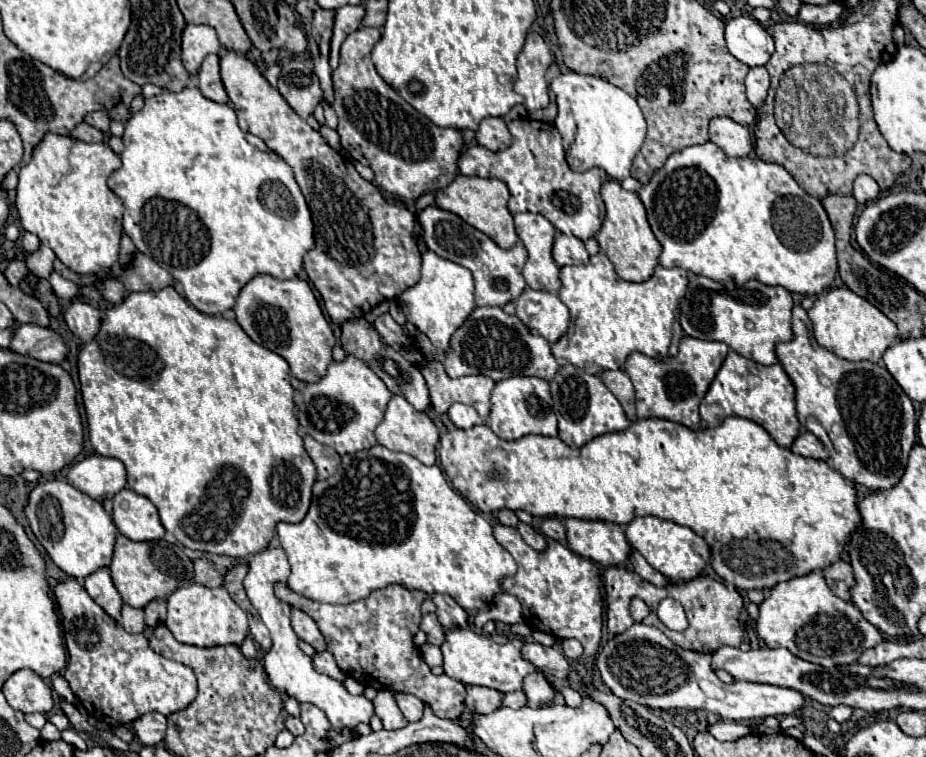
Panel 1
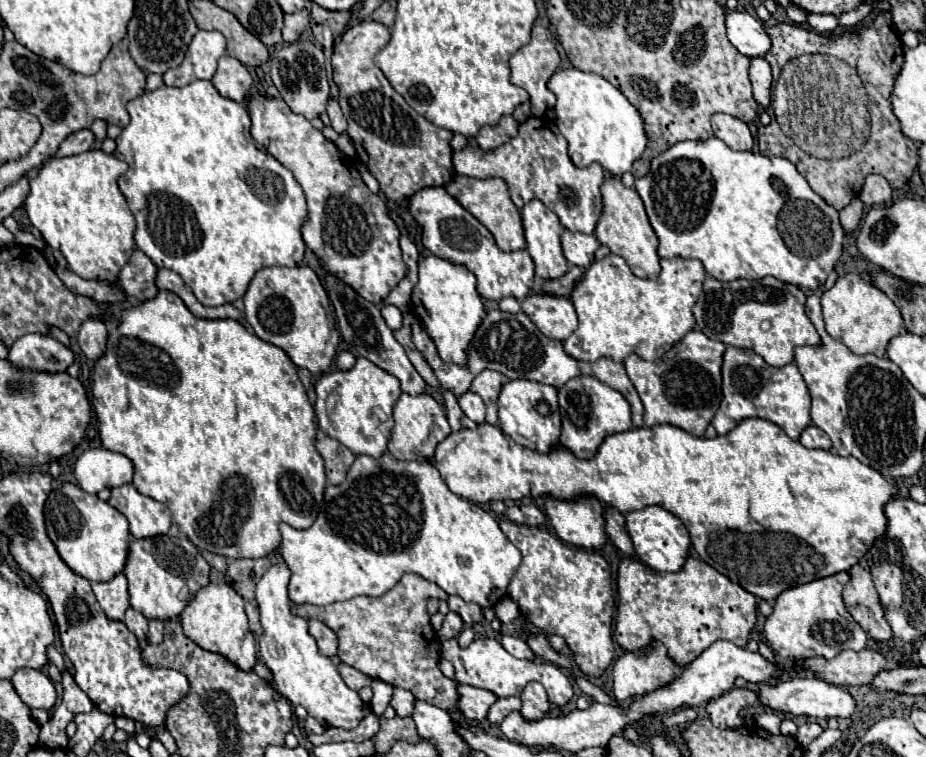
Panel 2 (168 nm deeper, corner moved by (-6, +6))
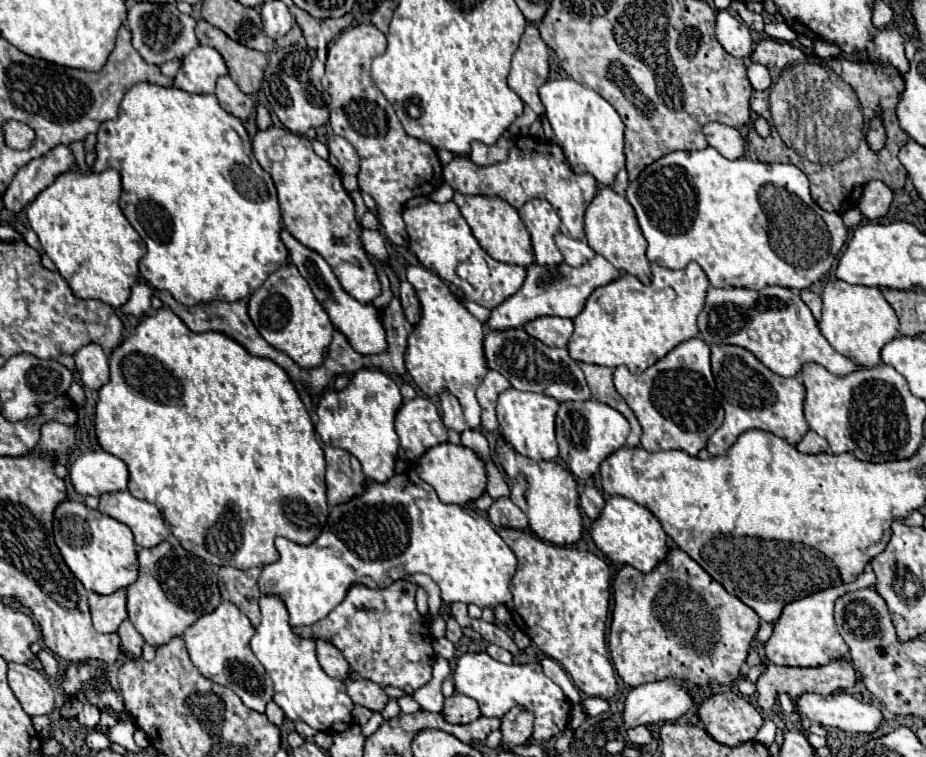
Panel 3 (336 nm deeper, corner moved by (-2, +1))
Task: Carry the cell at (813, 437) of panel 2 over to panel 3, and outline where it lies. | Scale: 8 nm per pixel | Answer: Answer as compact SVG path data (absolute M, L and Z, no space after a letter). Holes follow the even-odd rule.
M809 431L799 443L797 443L797 449L801 453L827 453L829 451L829 445L823 437L819 437L815 431Z

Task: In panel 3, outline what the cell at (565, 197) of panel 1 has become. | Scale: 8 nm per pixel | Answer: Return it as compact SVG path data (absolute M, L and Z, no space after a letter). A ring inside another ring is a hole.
M519 137L515 145L509 149L507 161L497 165L487 165L487 167L475 165L469 157L455 155L455 159L443 167L443 177L459 193L499 195L515 209L521 209L529 199L535 197L545 199L557 211L567 235L581 241L585 239L585 231L583 231L585 209L595 197L597 181L591 173L583 173L583 175L573 173L569 163L565 161L561 147L551 141L539 141L535 137Z

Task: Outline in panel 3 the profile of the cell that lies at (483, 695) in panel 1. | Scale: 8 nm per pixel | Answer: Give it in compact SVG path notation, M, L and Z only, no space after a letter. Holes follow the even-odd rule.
M453 693L451 697L445 699L443 717L449 723L471 723L477 717L481 717L481 711L477 709L477 701L473 701L471 697L465 697L461 693Z

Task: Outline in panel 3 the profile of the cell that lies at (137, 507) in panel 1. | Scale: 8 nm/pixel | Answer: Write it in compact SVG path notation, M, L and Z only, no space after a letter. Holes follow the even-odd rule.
M129 491L101 495L99 511L125 523L133 531L137 547L155 547L171 535L161 511L149 501L135 499Z

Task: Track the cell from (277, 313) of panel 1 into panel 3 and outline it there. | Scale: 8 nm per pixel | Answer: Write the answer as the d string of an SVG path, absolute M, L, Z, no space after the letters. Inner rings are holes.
M293 263L273 271L265 283L249 295L247 307L253 325L271 347L289 355L301 369L315 369L323 363L334 327L321 303L315 299L309 283Z

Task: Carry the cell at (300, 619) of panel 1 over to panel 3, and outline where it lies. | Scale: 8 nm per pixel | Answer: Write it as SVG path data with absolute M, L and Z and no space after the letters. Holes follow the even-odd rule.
M317 639L317 661L325 669L325 673L329 673L331 677L337 677L341 681L349 679L349 671L351 671L349 663L341 655L341 651L333 647L329 641Z

